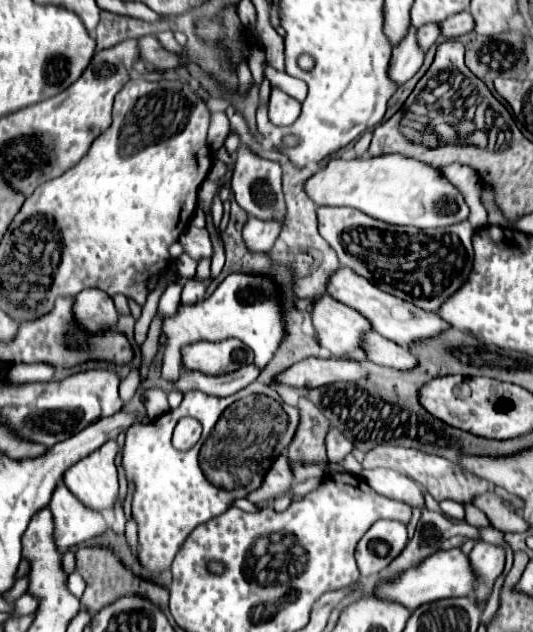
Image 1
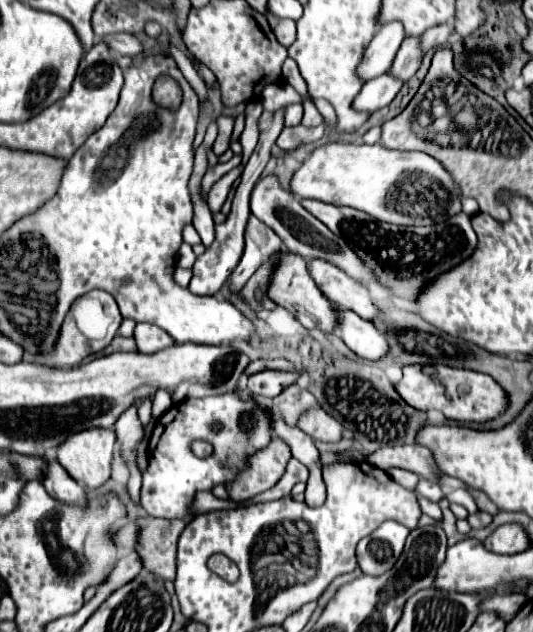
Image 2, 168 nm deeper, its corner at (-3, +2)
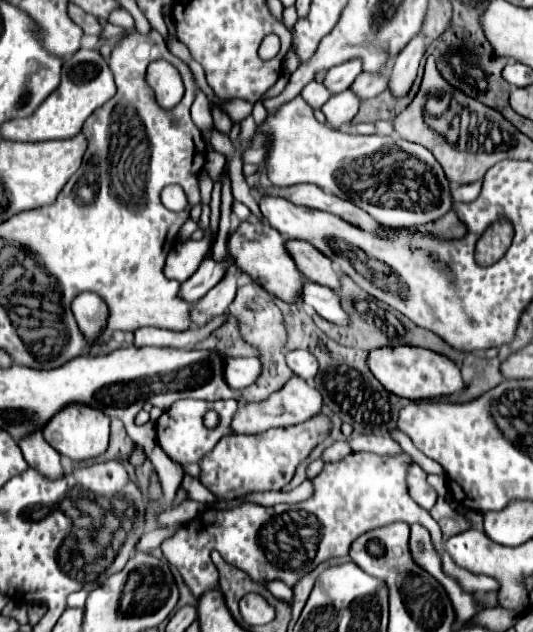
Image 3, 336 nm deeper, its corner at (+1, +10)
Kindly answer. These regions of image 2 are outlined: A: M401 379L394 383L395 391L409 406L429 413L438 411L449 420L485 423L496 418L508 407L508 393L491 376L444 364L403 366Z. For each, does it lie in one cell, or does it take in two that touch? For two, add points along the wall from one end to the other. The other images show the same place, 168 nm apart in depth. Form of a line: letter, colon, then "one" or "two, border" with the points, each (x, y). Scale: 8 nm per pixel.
A: one

